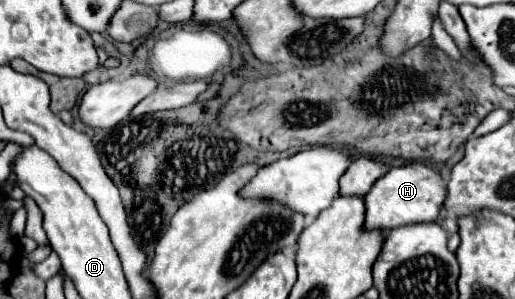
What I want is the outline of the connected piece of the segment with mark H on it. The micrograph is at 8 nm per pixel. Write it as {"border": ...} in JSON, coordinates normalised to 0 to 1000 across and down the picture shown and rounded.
{"border":[[[798,545],[786,559],[763,559],[751,585],[736,592],[709,659],[709,746],[705,773],[740,773],[744,786],[763,759],[786,759],[798,746],[837,746],[852,726],[864,672],[860,592],[817,552]]]}

